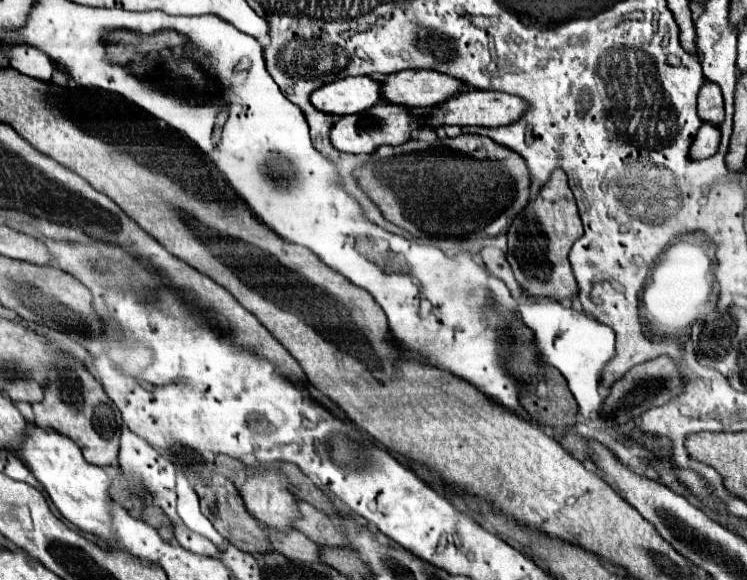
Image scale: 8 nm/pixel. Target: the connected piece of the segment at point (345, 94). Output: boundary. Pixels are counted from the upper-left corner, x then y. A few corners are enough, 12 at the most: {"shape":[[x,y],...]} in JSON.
{"shape":[[344,77],[312,93],[328,115],[352,115],[380,101],[382,83]]}

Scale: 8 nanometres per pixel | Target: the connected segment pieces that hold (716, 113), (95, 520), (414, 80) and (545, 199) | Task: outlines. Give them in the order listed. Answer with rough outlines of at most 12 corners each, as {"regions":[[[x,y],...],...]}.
{"regions":[[[716,83],[702,85],[698,115],[706,123],[724,121],[724,99]],[[34,423],[20,459],[58,511],[114,545],[110,477]],[[400,71],[384,99],[408,107],[440,105],[466,85],[438,71]],[[558,167],[508,229],[534,297],[578,291],[568,253],[582,221]]]}

